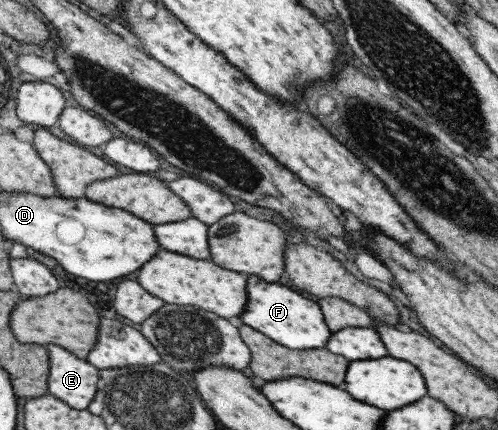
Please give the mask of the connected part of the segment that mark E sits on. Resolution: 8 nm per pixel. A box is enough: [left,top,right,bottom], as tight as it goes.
[48,346,99,410]

